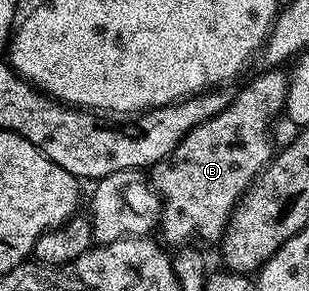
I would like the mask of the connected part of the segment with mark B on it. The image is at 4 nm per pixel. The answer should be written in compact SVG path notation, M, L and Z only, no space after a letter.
M273 66L265 71L269 72L259 73L238 96L234 95L230 99L229 105L224 110L215 114L215 118L195 126L195 130L187 133L183 142L175 146L172 154L153 165L151 183L161 198L159 233L161 232L160 239L166 245L169 243L181 246L186 242L197 240L220 241L225 235L225 227L229 225L229 217L233 215L233 210L241 201L241 197L273 159L275 145L271 129L273 121L285 111L289 76L286 69L281 66Z

